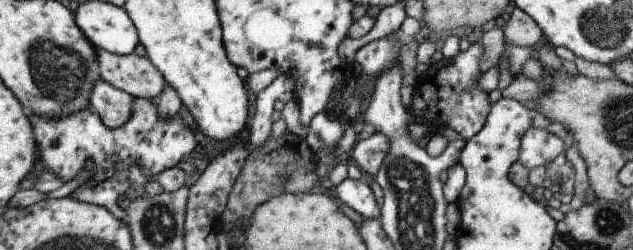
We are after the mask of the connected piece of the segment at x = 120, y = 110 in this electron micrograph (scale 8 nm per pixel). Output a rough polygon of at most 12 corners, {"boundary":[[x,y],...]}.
{"boundary":[[106,81],[91,86],[88,107],[107,129],[127,121],[132,99]]}

